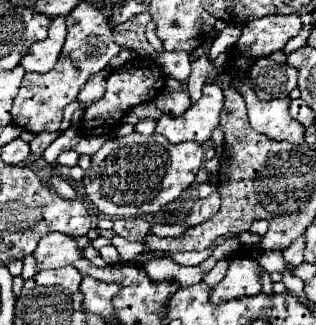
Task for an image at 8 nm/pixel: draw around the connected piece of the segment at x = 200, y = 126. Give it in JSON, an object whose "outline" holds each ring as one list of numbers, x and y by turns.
{"outline":[[207,83,203,87,203,97,193,103,183,115,169,117,163,115,157,121,157,131,165,135,171,143,183,141,197,141,207,143,211,139,213,129,219,125,219,113,223,107,223,89,215,83]]}

